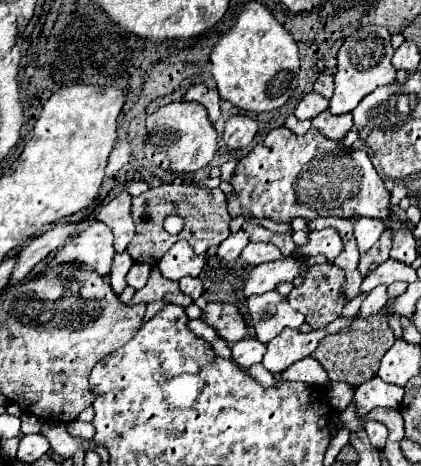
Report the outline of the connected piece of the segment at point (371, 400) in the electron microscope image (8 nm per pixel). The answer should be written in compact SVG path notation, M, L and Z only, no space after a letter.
M373 377L371 381L367 381L365 385L357 387L357 393L353 397L359 413L367 413L373 407L399 407L401 397L403 397L403 387L399 385L391 385L381 381L379 377Z

